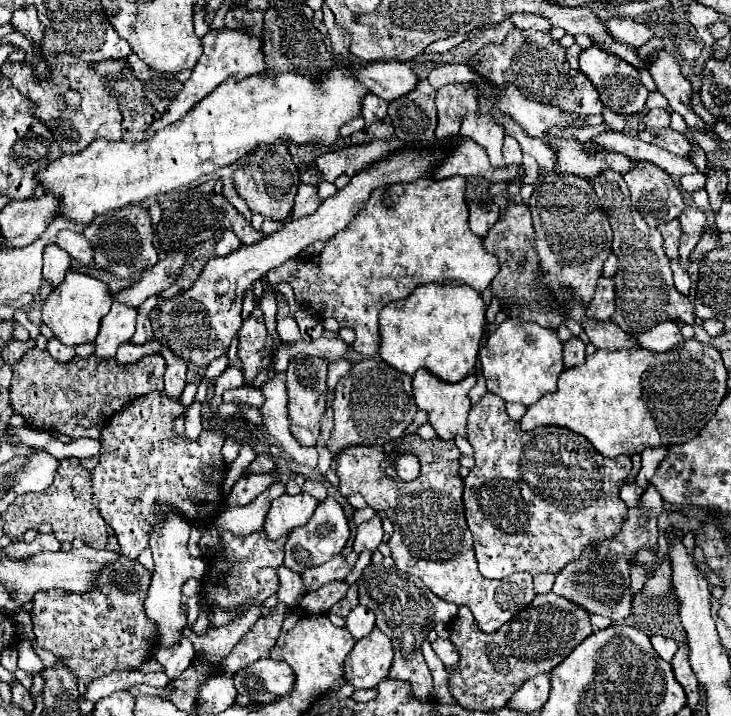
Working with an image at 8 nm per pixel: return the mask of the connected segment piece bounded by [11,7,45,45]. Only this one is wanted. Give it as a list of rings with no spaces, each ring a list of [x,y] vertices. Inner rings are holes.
[[[27,7],[27,9],[19,9],[13,13],[13,19],[11,19],[15,31],[21,31],[27,39],[33,39],[37,45],[41,43],[43,39],[43,25],[39,23],[37,19],[37,11],[35,7]]]

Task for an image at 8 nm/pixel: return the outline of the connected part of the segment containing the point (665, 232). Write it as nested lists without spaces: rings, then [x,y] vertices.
[[[679,219],[669,221],[667,225],[659,227],[659,231],[663,235],[663,247],[665,247],[667,257],[675,259],[677,257],[677,249],[679,249],[679,237],[683,235],[683,231],[679,229]]]

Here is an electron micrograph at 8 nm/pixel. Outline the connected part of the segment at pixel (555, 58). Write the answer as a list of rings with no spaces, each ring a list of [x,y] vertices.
[[[513,29],[513,33],[507,35],[505,43],[483,47],[469,65],[493,85],[515,85],[525,97],[563,107],[571,115],[603,115],[599,93],[595,93],[595,87],[581,71],[571,69],[565,59],[565,49],[555,45],[549,33]]]

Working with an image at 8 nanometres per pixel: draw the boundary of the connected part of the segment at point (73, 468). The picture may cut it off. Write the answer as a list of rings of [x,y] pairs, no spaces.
[[[61,459],[59,469],[55,473],[55,481],[49,487],[53,491],[45,493],[29,493],[21,495],[13,501],[13,505],[5,513],[5,533],[11,539],[19,539],[27,529],[39,527],[41,523],[49,523],[61,543],[71,543],[73,539],[83,539],[91,547],[107,545],[109,533],[107,523],[99,515],[97,507],[91,503],[91,473],[79,463],[79,459]]]

